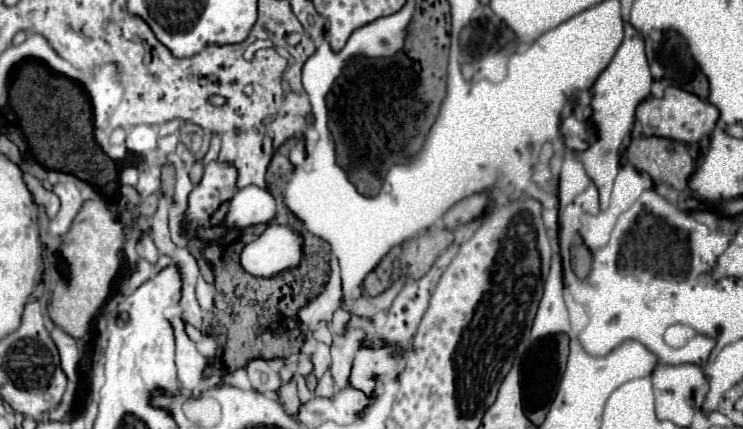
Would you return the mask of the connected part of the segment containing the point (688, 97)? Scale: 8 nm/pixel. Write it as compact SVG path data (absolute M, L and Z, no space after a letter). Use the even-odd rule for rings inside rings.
M666 88L662 98L646 98L636 108L636 120L642 124L642 132L646 136L664 136L678 142L698 142L704 134L710 134L716 120L718 120L718 108L710 104L708 100L698 98L696 94L690 94L680 88Z

